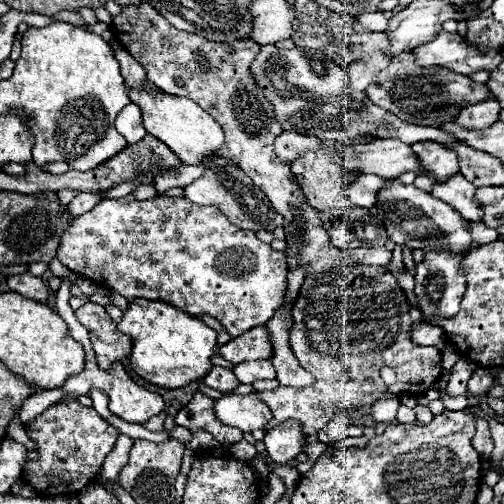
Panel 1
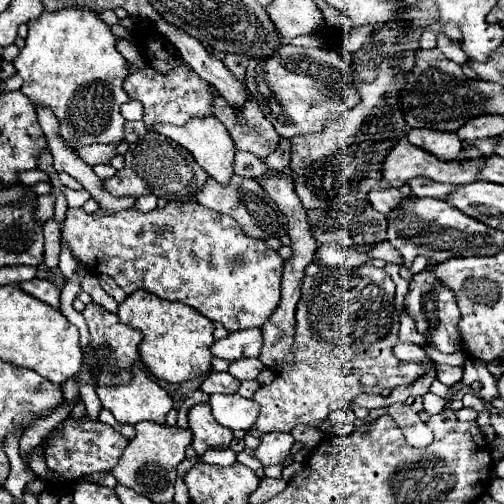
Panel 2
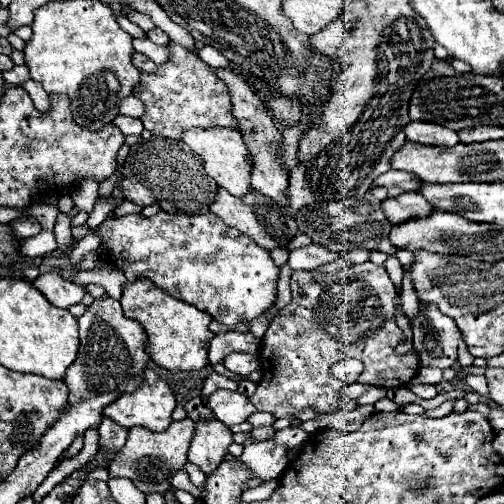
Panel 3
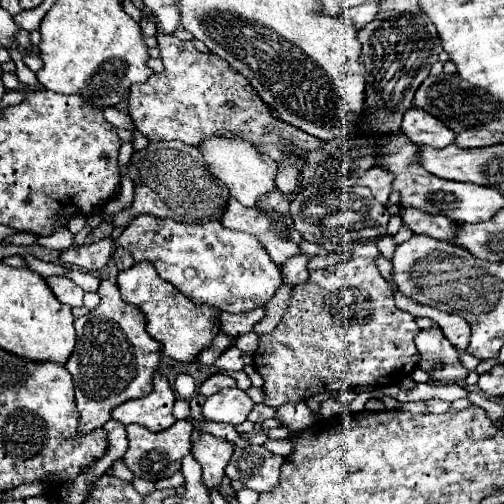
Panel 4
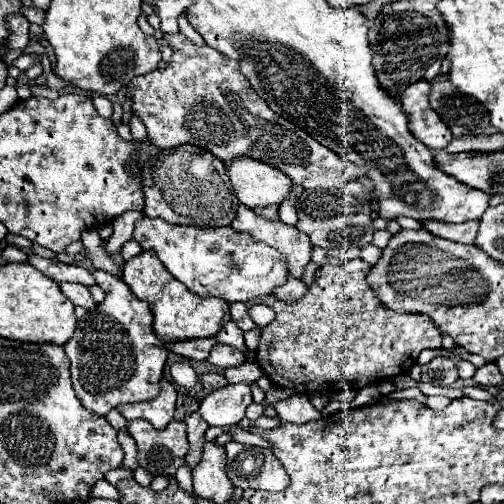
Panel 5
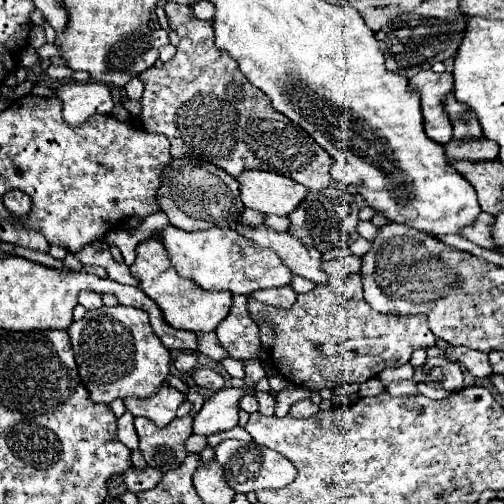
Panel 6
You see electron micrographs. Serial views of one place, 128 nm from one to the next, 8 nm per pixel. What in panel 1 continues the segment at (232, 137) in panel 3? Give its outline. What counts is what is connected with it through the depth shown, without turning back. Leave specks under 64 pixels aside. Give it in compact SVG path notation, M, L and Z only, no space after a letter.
M118 48L114 50L116 60L122 66L122 74L126 84L130 86L128 96L134 104L140 106L142 110L142 122L148 134L160 138L164 144L170 146L170 150L184 162L184 164L200 164L200 160L204 156L214 156L216 148L224 142L224 132L222 128L216 124L216 120L212 120L212 116L208 112L204 112L194 100L188 98L180 98L180 96L170 96L166 92L162 92L160 88L156 88L154 92L146 90L146 70L124 50Z

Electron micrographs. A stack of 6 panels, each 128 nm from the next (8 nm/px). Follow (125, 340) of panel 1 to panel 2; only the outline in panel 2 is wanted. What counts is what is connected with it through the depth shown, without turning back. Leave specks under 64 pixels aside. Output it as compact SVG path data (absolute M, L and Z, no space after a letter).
M90 302L84 308L84 318L90 328L90 348L88 348L88 366L92 374L96 376L98 386L116 386L116 384L126 384L130 378L130 368L132 364L140 358L138 356L138 344L142 340L142 334L138 330L132 330L124 324L118 322L116 314L110 314L104 310L100 304Z

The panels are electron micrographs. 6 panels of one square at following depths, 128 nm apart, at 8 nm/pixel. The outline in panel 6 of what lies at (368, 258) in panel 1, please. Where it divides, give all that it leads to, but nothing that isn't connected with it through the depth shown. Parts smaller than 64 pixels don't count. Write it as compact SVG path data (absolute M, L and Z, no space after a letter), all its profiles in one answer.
M280 286L280 288L270 288L270 290L260 290L260 292L254 292L250 298L258 300L258 302L264 302L264 304L272 304L272 306L278 306L278 308L290 308L298 294L292 290L292 286Z

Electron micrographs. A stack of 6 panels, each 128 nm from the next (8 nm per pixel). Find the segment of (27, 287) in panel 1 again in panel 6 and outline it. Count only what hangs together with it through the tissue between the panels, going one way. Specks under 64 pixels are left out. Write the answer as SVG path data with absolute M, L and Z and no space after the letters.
M82 290L78 294L78 304L82 304L86 310L92 310L92 308L100 308L102 306L102 298L100 298L100 294L96 294L92 290Z

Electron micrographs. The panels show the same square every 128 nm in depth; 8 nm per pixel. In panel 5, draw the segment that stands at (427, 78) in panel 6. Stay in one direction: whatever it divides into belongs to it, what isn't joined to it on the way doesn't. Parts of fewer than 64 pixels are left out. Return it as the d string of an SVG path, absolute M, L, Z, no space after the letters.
M418 80L416 84L408 86L404 90L404 100L402 108L408 116L408 128L410 132L424 142L430 150L440 150L446 148L452 140L452 132L448 126L432 112L428 104L428 92L430 92L430 82Z

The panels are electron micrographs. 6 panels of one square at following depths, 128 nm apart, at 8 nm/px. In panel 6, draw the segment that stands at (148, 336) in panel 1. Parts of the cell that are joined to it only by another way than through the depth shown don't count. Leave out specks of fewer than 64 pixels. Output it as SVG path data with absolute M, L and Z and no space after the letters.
M148 238L142 244L138 244L136 260L130 266L130 274L136 280L140 280L138 288L160 306L164 320L172 328L190 330L190 332L212 332L230 312L232 294L230 292L208 292L208 290L196 288L196 284L192 284L190 280L176 276L176 270L172 268L172 264L168 264L164 246L156 238Z

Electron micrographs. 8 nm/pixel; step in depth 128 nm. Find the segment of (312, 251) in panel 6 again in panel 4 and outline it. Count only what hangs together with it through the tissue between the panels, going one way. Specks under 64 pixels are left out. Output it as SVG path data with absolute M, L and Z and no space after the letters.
M230 198L230 200L228 200L228 206L226 206L226 212L222 214L220 222L222 222L222 226L226 226L226 228L230 228L230 230L242 230L242 232L254 234L256 240L268 250L270 258L272 258L276 264L284 264L288 258L300 254L298 244L300 244L302 236L300 236L300 232L296 232L294 222L292 222L290 216L282 216L282 214L274 212L274 210L264 212L264 210L260 210L260 208L256 208L256 206L248 208L248 206L242 206L236 198Z

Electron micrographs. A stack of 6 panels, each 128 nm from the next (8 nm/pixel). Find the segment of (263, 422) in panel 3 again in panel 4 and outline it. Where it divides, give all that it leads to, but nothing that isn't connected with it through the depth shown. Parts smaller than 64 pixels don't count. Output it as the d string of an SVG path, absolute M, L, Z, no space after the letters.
M256 404L256 406L252 408L252 412L248 414L248 420L254 422L254 424L256 424L256 422L262 424L266 418L276 418L276 410L274 410L274 408L268 408L266 404Z

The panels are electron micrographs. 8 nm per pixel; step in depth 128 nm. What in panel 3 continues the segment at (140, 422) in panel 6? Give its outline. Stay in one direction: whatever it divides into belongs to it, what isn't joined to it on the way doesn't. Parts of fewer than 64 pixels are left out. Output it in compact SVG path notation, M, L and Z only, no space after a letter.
M190 418L172 422L164 432L152 432L142 426L134 426L130 428L124 448L116 454L116 458L108 468L110 476L132 480L134 486L144 494L150 494L150 492L166 494L170 490L174 472L182 470L188 460L188 446L192 442L192 436L194 436L194 422Z

